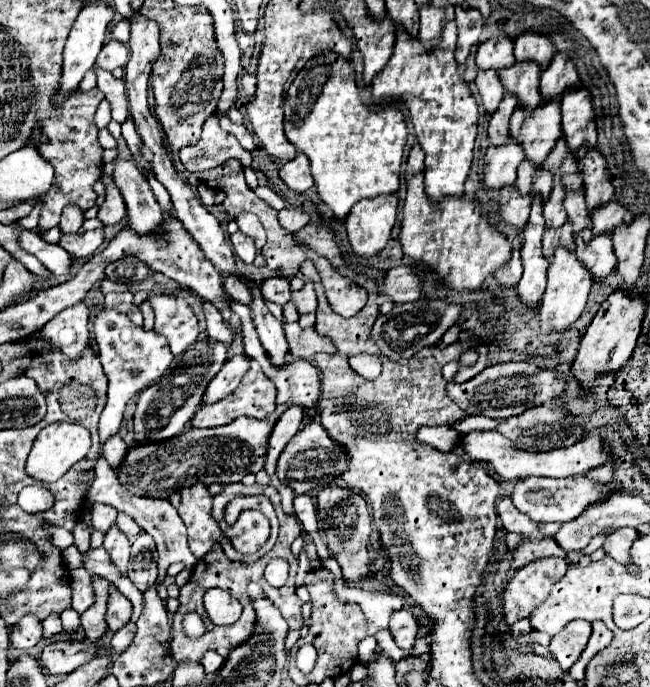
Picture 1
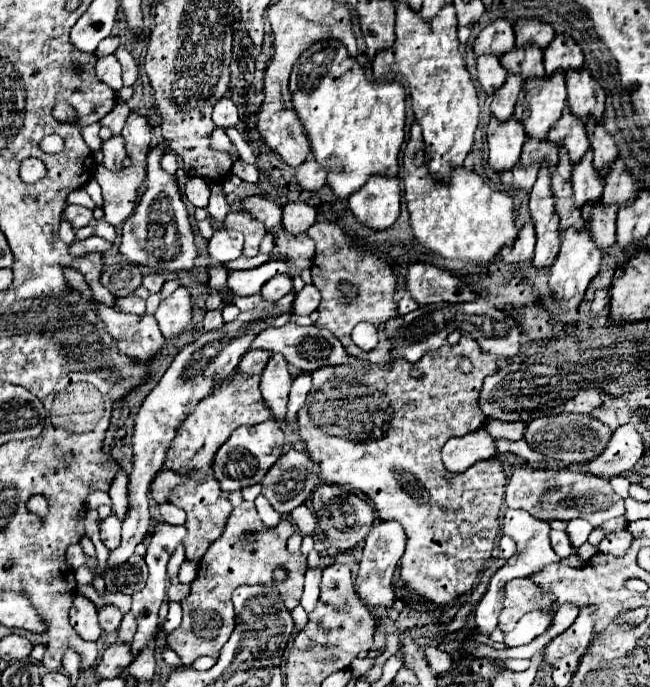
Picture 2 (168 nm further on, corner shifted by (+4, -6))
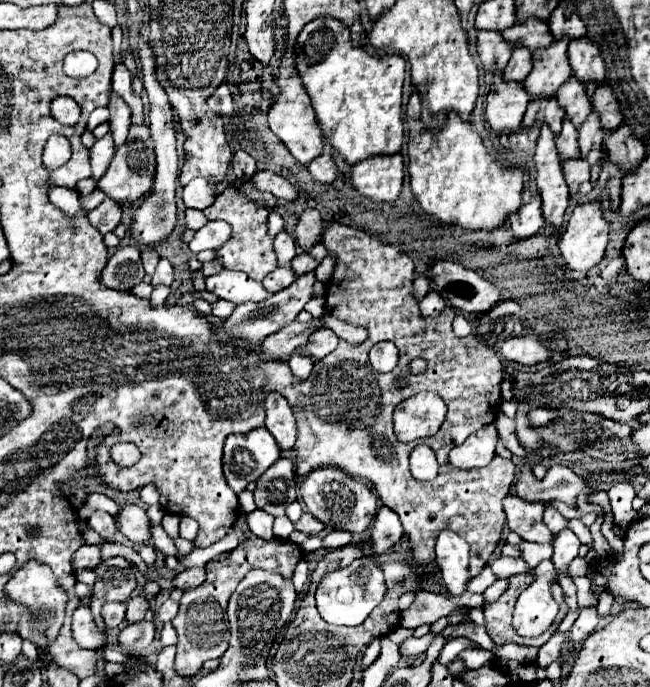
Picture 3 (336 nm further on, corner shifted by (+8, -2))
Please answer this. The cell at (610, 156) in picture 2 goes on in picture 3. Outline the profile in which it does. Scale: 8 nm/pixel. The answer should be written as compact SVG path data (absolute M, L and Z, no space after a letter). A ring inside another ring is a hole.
M602 84L600 88L596 88L596 92L592 96L592 108L598 112L604 132L612 132L622 124L622 114L620 114L620 108L618 108L618 100L612 94L608 84Z

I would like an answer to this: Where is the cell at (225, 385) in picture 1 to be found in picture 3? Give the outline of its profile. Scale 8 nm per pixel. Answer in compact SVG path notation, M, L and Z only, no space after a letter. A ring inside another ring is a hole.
M294 320L292 324L280 328L276 334L270 334L268 338L264 338L258 354L264 356L264 358L290 356L296 348L300 348L308 340L308 334L316 328L320 328L318 320L312 320L312 322L306 322L306 324L300 324L298 320Z

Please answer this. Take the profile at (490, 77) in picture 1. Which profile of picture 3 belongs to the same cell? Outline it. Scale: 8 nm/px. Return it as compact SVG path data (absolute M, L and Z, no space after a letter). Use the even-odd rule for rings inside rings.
M478 32L478 42L476 42L476 50L482 62L482 68L488 74L496 74L502 72L504 66L510 60L512 48L502 40L502 34L498 32Z

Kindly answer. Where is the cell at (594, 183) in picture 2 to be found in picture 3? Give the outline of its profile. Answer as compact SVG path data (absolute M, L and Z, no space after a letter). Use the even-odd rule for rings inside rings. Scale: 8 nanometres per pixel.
M592 112L588 120L578 130L578 146L580 146L580 158L584 158L590 166L598 164L602 160L602 128L598 122L598 114Z

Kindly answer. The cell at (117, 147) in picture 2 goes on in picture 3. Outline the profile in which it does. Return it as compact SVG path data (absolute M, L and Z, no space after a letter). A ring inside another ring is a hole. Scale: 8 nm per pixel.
M112 94L108 110L110 110L110 134L114 138L114 148L120 148L124 144L126 134L128 134L130 108L124 104L122 98L118 98L118 96Z

